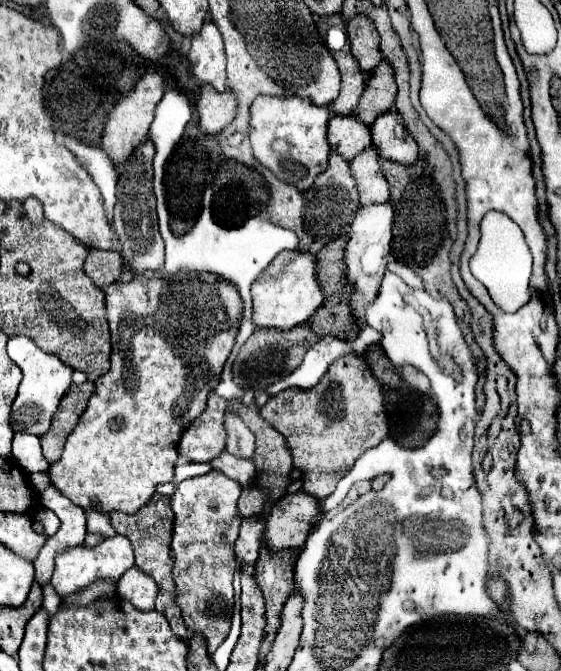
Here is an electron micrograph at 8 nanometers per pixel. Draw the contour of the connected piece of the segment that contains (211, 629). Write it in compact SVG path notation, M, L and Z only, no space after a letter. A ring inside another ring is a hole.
M218 470L180 482L172 494L172 510L176 516L172 536L176 604L182 612L186 628L204 636L208 654L216 652L228 636L232 624L232 574L236 570L234 542L242 522L236 508L240 494L242 486Z

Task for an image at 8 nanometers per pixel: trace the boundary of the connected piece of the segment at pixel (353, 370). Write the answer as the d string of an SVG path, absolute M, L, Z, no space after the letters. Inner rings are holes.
M346 354L346 356L338 358L336 362L332 362L330 368L324 372L324 376L320 378L320 382L318 382L314 388L308 388L308 390L284 390L284 392L272 396L272 398L268 400L268 404L260 408L260 412L262 412L262 416L264 416L280 434L284 434L284 438L288 440L288 446L290 446L292 456L294 456L294 466L302 470L302 482L304 482L302 490L308 492L308 494L312 494L312 496L318 498L318 500L322 500L322 498L326 498L326 496L330 496L330 494L334 492L336 484L342 480L342 476L346 476L346 474L350 472L352 464L356 462L356 458L358 458L362 452L366 452L368 448L378 446L378 444L388 436L388 416L386 416L386 410L384 410L384 390L382 390L382 384L374 378L374 374L370 372L370 366L366 364L366 360L364 360L360 354Z

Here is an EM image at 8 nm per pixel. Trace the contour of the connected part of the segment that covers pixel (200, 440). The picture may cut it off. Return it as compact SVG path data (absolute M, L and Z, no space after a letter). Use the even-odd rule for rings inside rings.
M212 392L206 410L182 434L178 452L190 456L192 462L212 462L218 454L222 454L226 450L224 412L226 400Z

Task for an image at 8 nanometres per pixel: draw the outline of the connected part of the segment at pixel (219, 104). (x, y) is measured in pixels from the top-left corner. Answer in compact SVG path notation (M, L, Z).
M202 86L202 94L196 104L202 130L208 134L218 134L234 120L236 106L236 96L230 90L216 92L212 86Z

